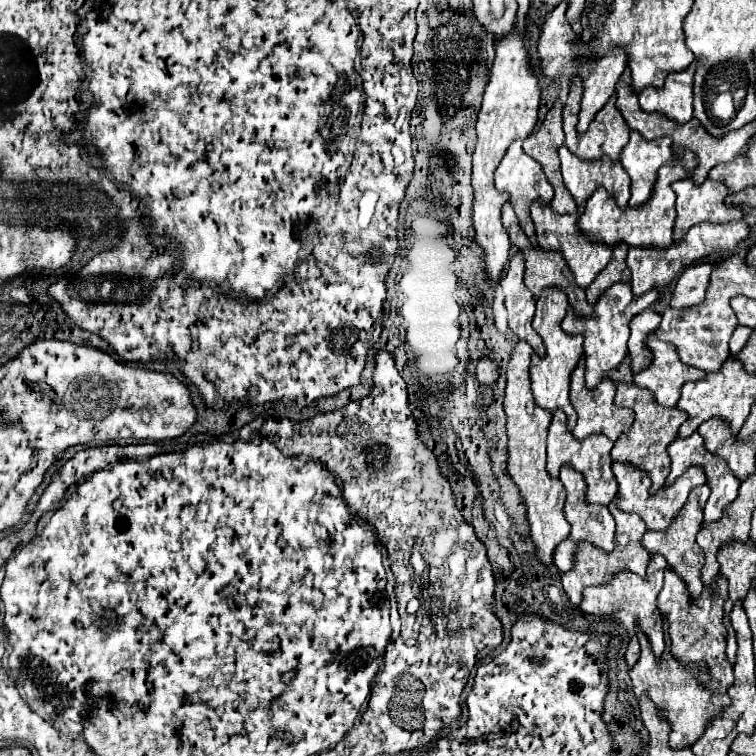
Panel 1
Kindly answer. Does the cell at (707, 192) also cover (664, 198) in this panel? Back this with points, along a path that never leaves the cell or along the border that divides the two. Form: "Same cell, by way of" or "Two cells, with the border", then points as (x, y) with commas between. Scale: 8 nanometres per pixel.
Two cells, with the border (674, 243), (672, 235), (676, 220), (676, 194), (671, 186), (677, 180), (690, 178)

